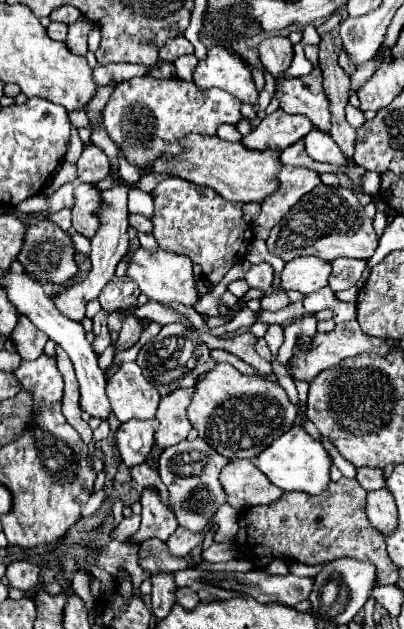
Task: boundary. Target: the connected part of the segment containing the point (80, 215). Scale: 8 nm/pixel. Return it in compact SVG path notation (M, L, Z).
M78 184L74 190L74 198L76 198L76 204L72 208L72 228L84 234L86 238L92 238L92 234L96 234L96 230L100 228L98 210L102 208L102 190L98 190L96 184Z

